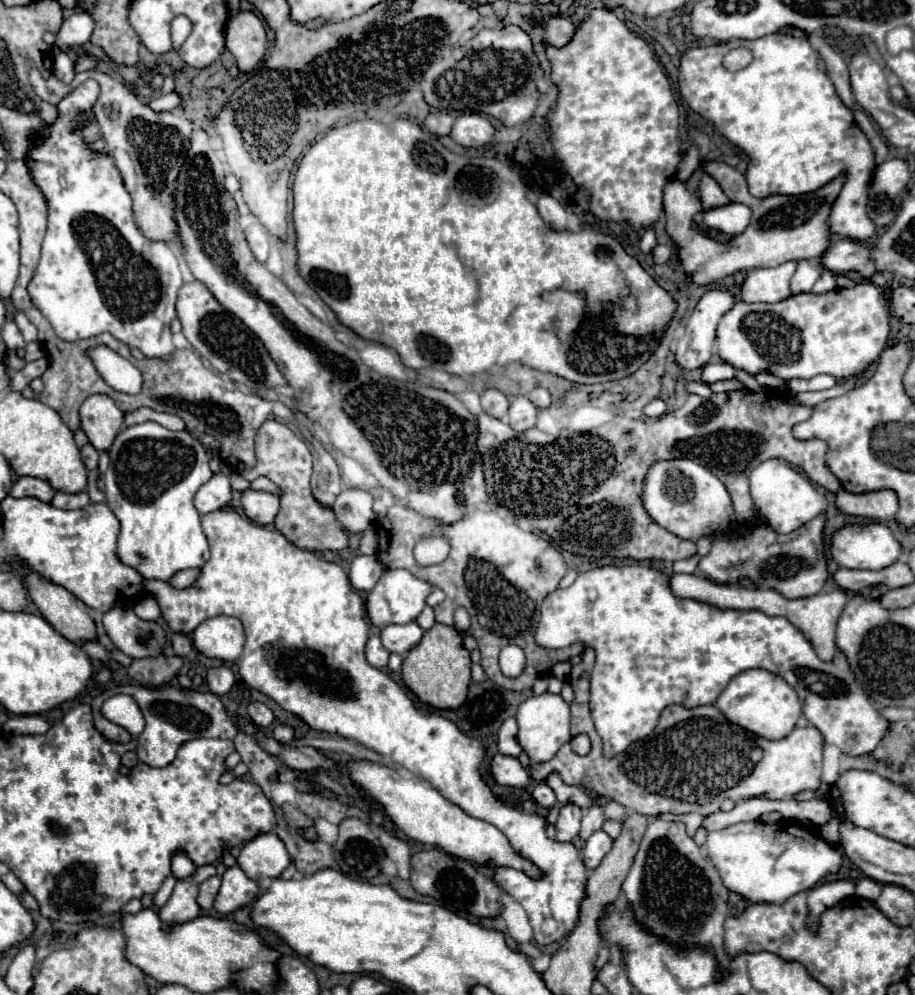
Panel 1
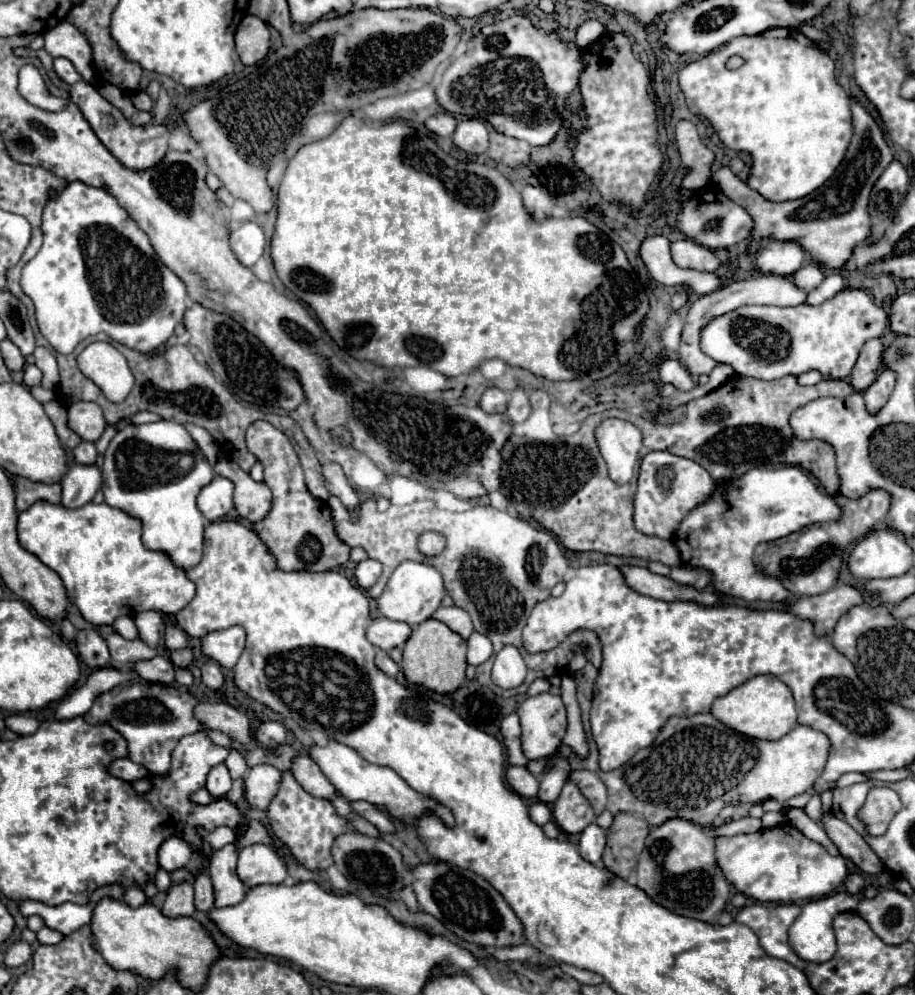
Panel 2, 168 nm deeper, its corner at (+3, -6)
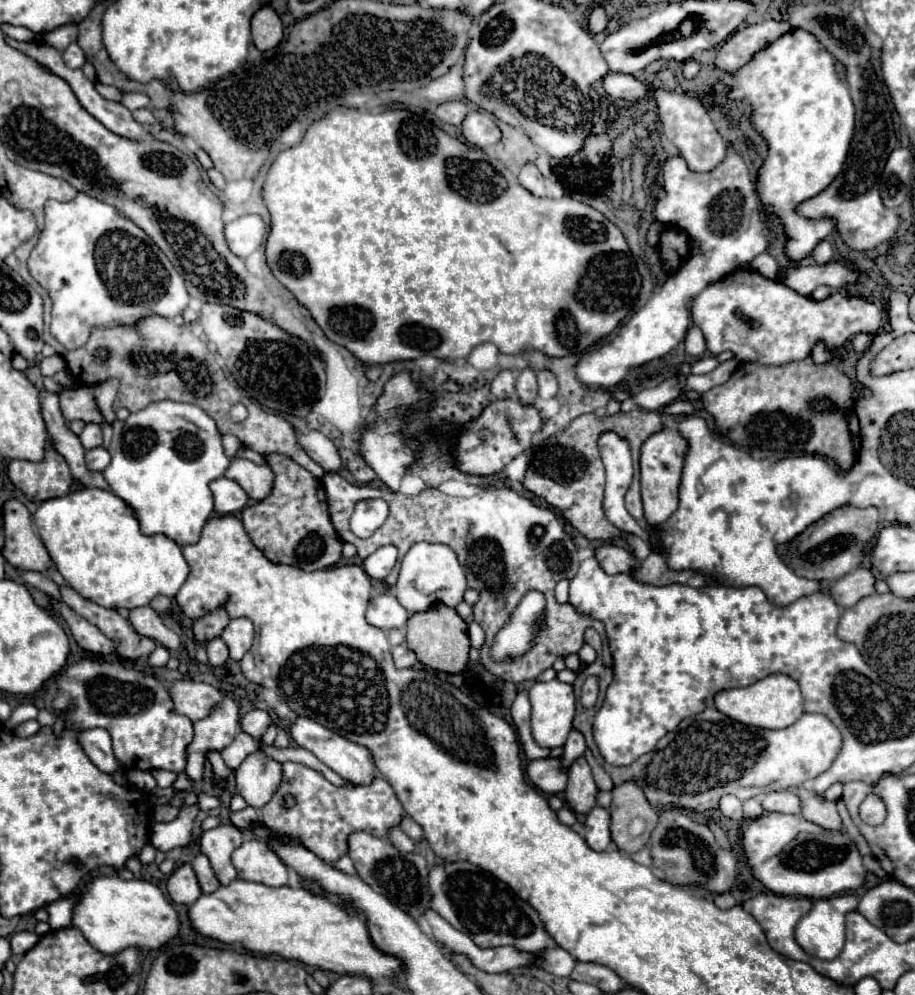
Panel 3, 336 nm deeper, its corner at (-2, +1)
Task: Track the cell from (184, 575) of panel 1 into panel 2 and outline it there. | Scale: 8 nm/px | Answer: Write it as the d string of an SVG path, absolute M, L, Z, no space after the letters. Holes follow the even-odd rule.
M36 501L18 515L20 543L58 573L68 599L94 627L110 625L122 615L132 617L140 611L176 615L196 593L184 569L176 567L164 551L144 549L140 531L142 523L136 517L106 503L86 503L78 509L66 509L64 505Z

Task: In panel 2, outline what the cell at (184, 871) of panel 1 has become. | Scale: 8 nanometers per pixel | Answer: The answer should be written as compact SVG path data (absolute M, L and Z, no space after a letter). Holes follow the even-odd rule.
M172 835L172 837L168 837L160 845L160 849L158 849L158 863L160 863L162 869L174 871L174 869L184 867L190 861L190 855L192 855L190 845L182 837Z

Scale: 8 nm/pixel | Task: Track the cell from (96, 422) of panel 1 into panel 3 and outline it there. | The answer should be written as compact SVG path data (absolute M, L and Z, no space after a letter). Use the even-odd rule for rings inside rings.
M71 388L59 394L63 418L67 422L83 420L93 424L103 424L103 414L97 408L97 400L91 388Z

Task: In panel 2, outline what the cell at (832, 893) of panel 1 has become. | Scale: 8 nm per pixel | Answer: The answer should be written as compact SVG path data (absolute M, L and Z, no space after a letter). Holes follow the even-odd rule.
M834 893L834 895L822 897L822 899L808 901L802 907L800 917L788 929L788 943L794 949L794 953L800 959L810 961L810 963L826 963L826 961L830 961L834 957L834 953L836 953L836 937L834 937L834 929L832 929L832 919L838 913L856 911L856 907L858 907L858 897L850 895L850 893Z

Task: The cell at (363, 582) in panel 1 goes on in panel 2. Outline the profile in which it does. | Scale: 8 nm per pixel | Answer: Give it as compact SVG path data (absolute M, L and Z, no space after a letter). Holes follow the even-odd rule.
M374 559L360 561L356 565L354 575L356 575L356 581L358 581L358 585L362 589L370 589L378 581L378 577L382 575L382 563L380 561L374 561Z

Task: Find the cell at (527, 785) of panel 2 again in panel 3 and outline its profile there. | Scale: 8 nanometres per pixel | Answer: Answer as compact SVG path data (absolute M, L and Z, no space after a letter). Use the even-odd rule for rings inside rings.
M543 758L533 760L525 768L529 780L545 794L559 794L567 786L567 772L561 770L559 760L555 758Z

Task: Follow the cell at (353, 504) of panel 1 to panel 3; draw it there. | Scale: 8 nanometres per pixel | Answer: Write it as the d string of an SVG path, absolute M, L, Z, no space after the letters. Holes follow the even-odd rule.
M297 430L297 438L299 438L299 444L307 450L307 454L325 470L325 472L339 472L343 462L341 462L341 456L335 448L335 444L323 436L321 432L309 432L309 434L301 434Z

